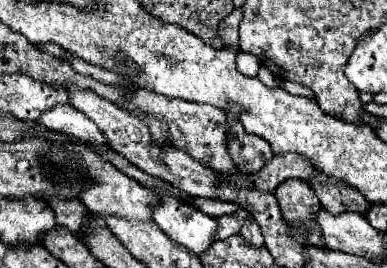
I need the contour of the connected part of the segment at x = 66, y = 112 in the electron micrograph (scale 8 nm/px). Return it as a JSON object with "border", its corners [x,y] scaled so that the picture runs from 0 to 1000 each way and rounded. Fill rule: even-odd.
{"border":[[[150,388],[129,403],[124,418],[109,418],[93,455],[140,493],[165,493],[207,522],[274,537],[258,478],[227,433],[217,433],[207,410],[186,403],[181,388]]]}

